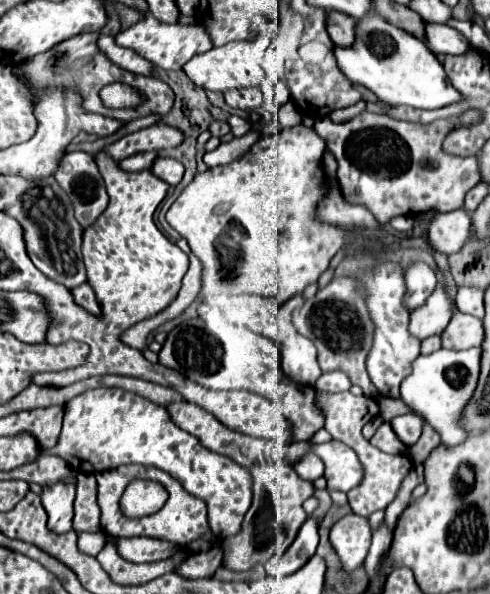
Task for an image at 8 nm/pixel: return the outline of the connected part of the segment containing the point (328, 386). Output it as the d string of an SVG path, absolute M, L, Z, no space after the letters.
M328 372L328 374L322 374L314 388L316 388L316 394L318 392L328 392L328 394L334 394L334 392L340 392L340 390L350 390L350 380L344 372Z

